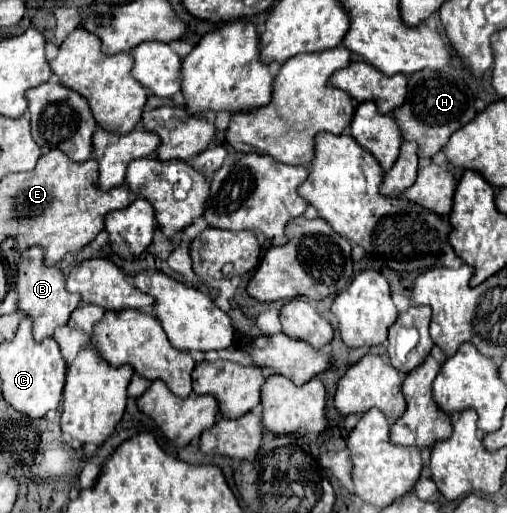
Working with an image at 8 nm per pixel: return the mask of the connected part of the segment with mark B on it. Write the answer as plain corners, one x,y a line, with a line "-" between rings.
32,246
20,254
18,260
18,276
16,276
16,290
18,290
18,308
24,310
34,320
34,340
42,340
54,334
58,326
64,326
82,302
78,294
72,294
66,290
66,276
58,266
46,266
44,264
44,250
38,246

